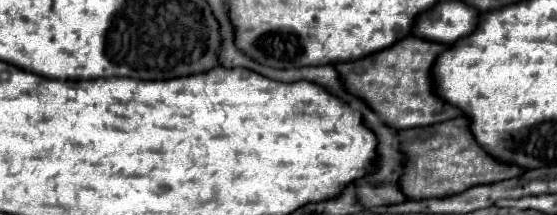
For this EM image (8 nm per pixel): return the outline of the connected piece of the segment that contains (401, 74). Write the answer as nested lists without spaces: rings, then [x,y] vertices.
[[[407,37],[389,49],[377,51],[357,61],[341,63],[337,69],[345,81],[347,91],[363,97],[385,123],[397,129],[427,127],[463,115],[459,107],[443,101],[433,87],[431,69],[435,65],[435,59],[449,47],[451,45],[427,41],[421,37]]]

